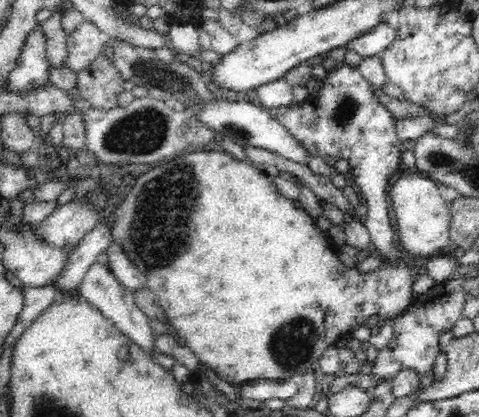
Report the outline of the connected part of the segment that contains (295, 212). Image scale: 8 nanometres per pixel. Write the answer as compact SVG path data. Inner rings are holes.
M223 150L184 153L184 156L154 166L152 170L142 174L132 186L130 194L122 200L120 208L116 210L116 220L112 224L111 233L113 242L120 245L138 270L146 275L146 286L154 293L155 298L158 298L159 307L166 312L167 322L170 323L171 330L174 330L179 342L190 348L196 357L200 358L199 362L208 364L214 372L220 372L219 377L236 388L254 379L287 379L294 373L303 375L313 370L317 367L316 362L325 348L332 346L343 334L366 324L370 316L380 314L379 318L388 318L403 315L413 303L413 284L417 276L427 275L420 265L406 265L406 263L392 265L383 262L380 269L371 271L370 274L356 270L356 267L344 266L337 256L338 252L328 232L316 227L315 217L302 208L300 201L280 195L271 176L254 165L236 160Z

